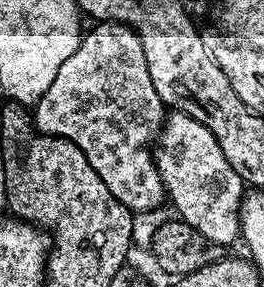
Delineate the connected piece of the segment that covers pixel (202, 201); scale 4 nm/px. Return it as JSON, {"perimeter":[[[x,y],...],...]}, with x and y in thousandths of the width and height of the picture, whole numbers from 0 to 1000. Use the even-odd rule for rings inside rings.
{"perimeter":[[[701,390],[633,394],[583,502],[591,589],[621,638],[633,693],[667,721],[663,749],[701,767],[795,843],[860,857],[913,833],[909,707],[932,679],[924,624],[856,564],[826,481]]]}

